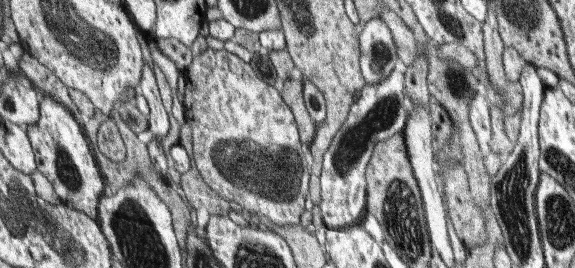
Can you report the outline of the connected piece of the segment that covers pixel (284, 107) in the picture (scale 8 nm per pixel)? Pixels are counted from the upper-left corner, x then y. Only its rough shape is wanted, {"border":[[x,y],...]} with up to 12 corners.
{"border":[[208,48],[181,92],[206,185],[274,224],[308,192],[299,128],[244,60]]}

